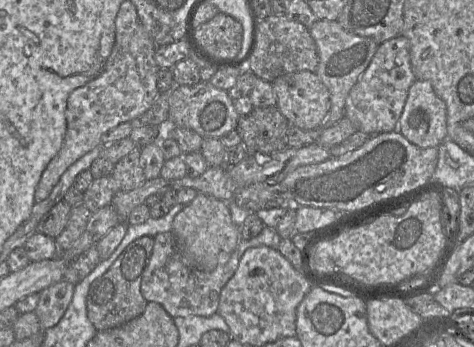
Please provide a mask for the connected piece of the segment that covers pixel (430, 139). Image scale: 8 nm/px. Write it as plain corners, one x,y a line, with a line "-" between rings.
415,80
398,123
398,131
421,147
438,147
447,139
447,109
428,80

